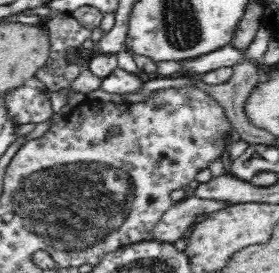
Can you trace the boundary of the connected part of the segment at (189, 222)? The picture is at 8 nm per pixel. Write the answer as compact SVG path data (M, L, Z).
M186 197L172 203L153 227L151 238L161 242L180 244L195 225L199 214L209 214L227 206L226 202Z

